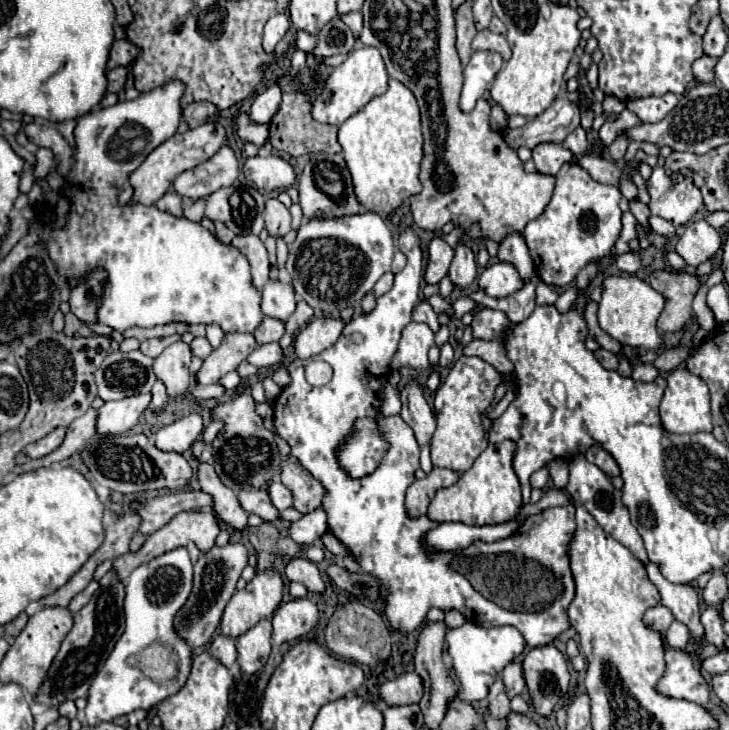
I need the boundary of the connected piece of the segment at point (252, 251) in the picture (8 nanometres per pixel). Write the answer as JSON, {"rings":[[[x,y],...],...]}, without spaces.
{"rings":[[[235,236],[233,246],[237,246],[251,264],[253,284],[261,288],[269,280],[269,252],[259,236]]]}

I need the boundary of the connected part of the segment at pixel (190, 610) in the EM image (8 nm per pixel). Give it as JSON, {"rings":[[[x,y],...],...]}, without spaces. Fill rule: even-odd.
{"rings":[[[241,542],[213,546],[211,550],[201,552],[197,564],[193,566],[195,574],[193,574],[191,596],[175,616],[175,632],[177,632],[177,636],[181,636],[181,640],[185,640],[189,644],[191,650],[207,644],[211,640],[213,632],[217,630],[225,604],[229,602],[229,598],[235,592],[235,584],[241,576],[241,570],[247,566],[247,556],[249,556],[249,552]]]}

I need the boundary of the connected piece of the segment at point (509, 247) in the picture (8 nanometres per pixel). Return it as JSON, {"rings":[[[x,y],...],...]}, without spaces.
{"rings":[[[511,232],[509,236],[505,236],[505,240],[499,242],[499,252],[497,252],[497,258],[501,262],[509,262],[513,264],[521,278],[527,282],[533,274],[533,258],[529,256],[529,248],[521,236],[521,232]]]}

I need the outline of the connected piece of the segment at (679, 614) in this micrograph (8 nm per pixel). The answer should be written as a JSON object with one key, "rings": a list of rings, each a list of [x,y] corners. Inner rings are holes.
{"rings":[[[647,564],[649,580],[657,586],[661,594],[661,602],[673,612],[673,616],[683,622],[695,640],[703,640],[703,626],[699,622],[699,606],[697,606],[697,590],[691,584],[673,584],[661,576],[661,568],[657,564]]]}

